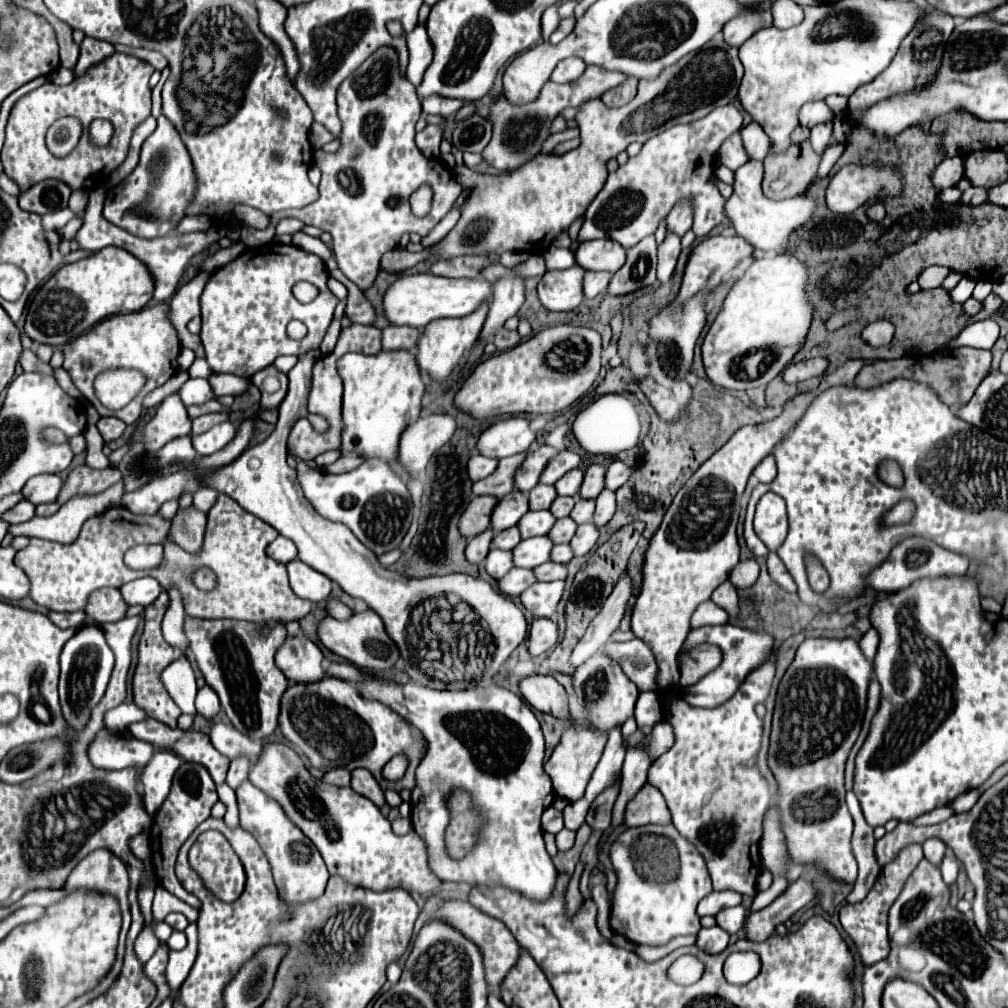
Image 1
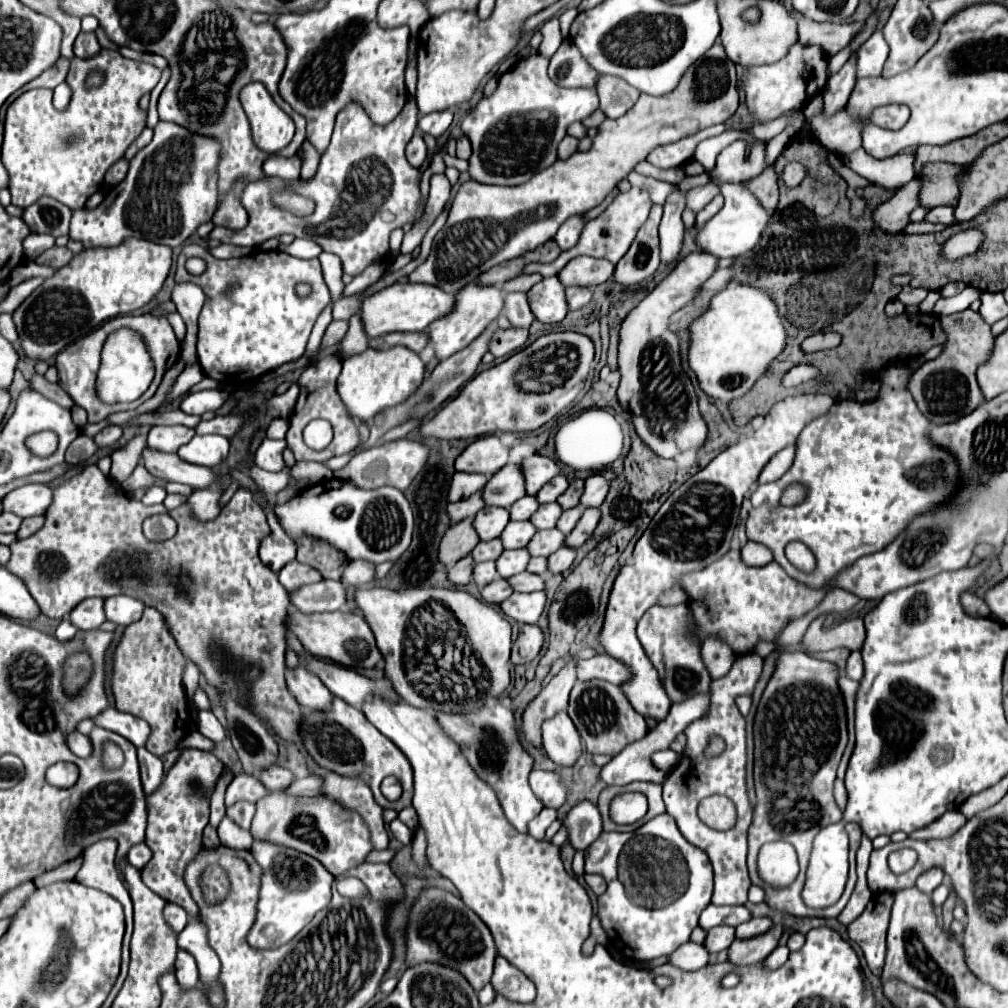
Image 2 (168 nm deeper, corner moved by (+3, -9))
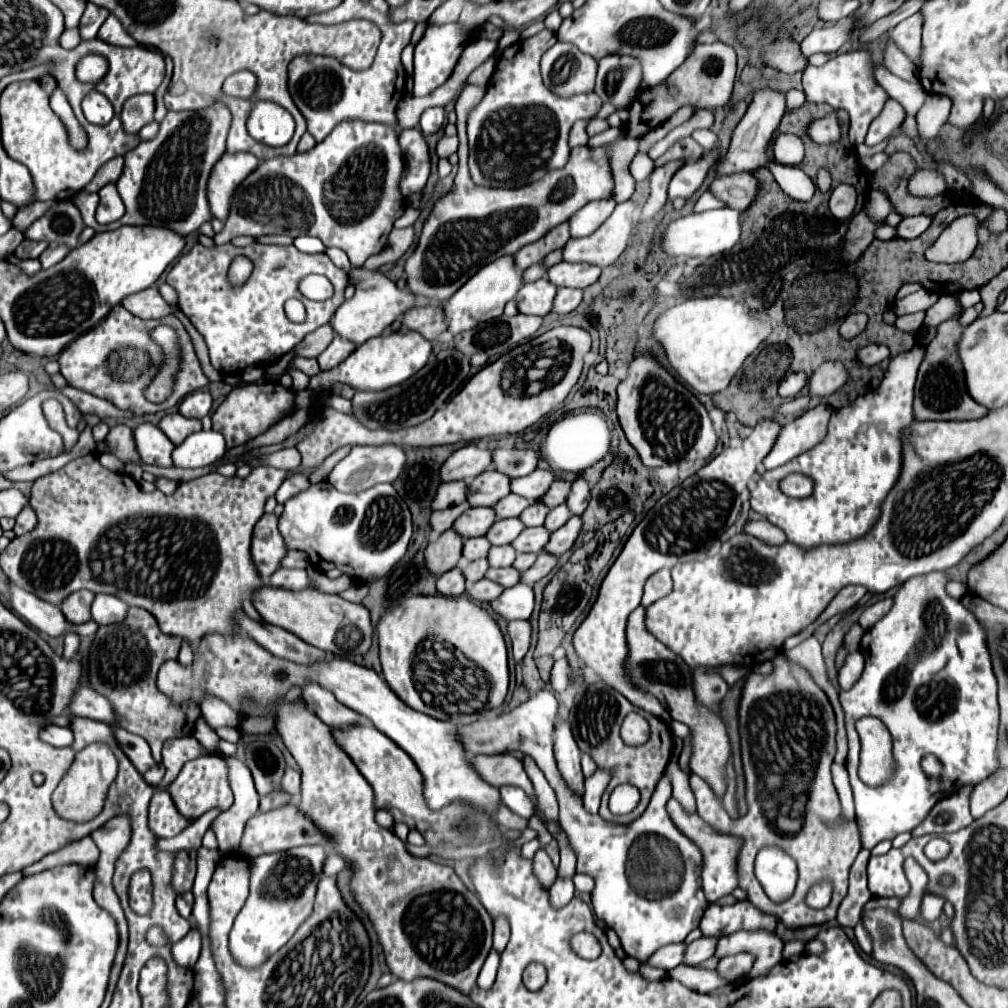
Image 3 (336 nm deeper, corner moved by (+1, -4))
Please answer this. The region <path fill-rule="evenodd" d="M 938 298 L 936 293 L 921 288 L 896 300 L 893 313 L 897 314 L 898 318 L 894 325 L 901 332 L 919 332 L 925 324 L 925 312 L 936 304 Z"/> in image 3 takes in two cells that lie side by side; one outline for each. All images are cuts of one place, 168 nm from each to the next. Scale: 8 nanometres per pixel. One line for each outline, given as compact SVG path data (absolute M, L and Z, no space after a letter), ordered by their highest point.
M921 288L907 297L896 300L893 313L902 316L918 311L926 312L932 305L936 304L938 298L936 293Z
M925 311L898 316L894 325L901 332L919 332L925 324Z

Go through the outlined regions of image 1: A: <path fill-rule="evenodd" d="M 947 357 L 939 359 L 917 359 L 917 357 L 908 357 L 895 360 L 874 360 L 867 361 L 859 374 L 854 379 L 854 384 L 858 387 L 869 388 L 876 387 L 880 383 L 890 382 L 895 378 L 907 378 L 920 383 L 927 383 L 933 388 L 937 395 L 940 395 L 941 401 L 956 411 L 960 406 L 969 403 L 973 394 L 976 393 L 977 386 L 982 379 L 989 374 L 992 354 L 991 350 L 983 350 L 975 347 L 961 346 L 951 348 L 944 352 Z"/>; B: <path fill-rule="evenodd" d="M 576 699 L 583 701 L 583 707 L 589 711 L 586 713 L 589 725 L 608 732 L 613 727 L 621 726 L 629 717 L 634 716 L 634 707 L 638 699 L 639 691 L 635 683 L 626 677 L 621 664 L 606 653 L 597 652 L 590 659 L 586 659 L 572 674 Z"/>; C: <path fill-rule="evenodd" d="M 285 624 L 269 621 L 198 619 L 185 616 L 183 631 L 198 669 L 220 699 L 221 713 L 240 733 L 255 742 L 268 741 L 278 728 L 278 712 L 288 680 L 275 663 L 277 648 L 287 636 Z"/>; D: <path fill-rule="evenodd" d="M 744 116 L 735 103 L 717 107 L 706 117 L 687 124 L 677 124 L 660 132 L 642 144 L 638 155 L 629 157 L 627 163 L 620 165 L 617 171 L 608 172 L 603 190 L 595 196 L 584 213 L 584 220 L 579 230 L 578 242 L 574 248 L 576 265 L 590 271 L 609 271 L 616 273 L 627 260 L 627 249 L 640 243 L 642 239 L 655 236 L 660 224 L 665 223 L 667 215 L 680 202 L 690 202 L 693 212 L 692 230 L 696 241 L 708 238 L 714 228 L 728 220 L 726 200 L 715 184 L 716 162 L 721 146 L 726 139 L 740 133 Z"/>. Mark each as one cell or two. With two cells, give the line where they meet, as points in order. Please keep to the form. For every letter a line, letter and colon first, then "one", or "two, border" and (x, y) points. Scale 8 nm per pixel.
A: one
B: one
C: one
D: two, border (577, 243), (592, 238), (607, 237), (616, 240), (626, 249)

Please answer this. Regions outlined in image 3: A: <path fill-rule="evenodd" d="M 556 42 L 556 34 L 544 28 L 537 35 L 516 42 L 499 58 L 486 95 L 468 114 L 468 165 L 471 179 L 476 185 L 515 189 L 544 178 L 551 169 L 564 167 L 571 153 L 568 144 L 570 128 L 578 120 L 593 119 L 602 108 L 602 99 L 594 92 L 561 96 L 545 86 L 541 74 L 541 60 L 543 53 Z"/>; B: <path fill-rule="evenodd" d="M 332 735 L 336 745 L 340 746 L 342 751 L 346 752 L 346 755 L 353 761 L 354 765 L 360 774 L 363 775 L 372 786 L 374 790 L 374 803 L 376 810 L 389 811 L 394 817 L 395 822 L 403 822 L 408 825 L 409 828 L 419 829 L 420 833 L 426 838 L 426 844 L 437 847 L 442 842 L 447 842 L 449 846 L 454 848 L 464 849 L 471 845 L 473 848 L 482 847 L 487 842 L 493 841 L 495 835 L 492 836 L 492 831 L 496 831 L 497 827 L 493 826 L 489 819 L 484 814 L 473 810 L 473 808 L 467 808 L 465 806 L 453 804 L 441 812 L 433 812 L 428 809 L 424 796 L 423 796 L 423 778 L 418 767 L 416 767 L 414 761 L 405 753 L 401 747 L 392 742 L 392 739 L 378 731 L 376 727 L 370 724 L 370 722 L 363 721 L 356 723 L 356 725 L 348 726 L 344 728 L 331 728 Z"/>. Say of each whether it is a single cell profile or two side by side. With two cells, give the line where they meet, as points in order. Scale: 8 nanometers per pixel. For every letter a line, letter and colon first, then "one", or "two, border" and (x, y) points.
A: one
B: one

